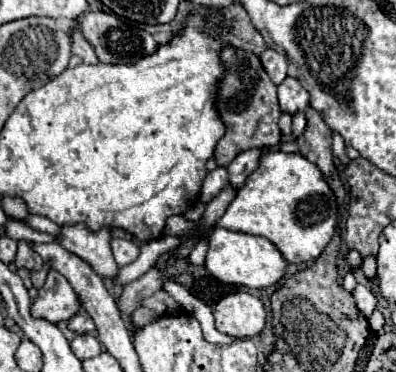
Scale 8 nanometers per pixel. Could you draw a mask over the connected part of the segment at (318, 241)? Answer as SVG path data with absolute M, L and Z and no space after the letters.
M272 150L260 156L258 168L248 176L246 184L236 192L224 216L200 233L210 235L214 228L246 232L268 238L290 264L316 260L330 242L338 220L336 196L324 180L318 166L302 154L286 154Z

